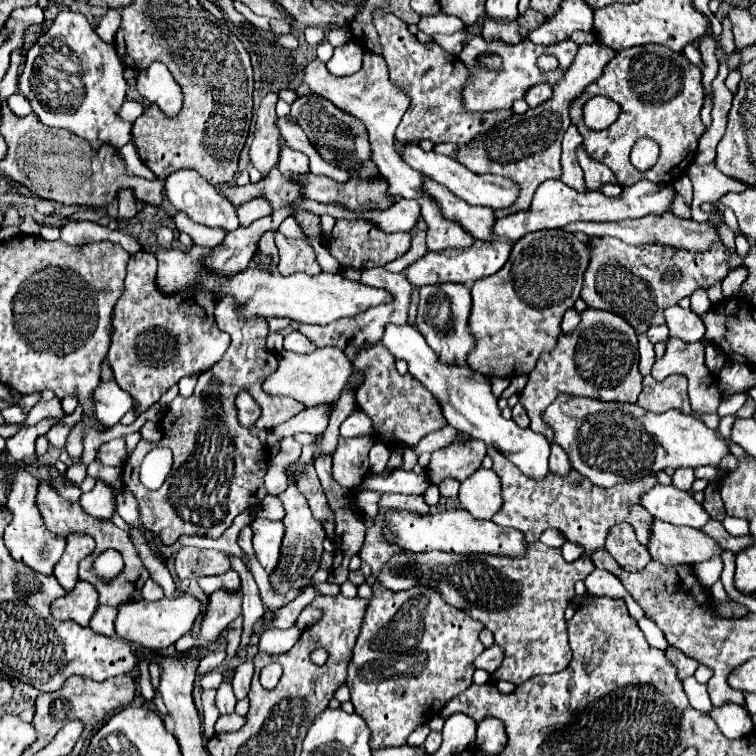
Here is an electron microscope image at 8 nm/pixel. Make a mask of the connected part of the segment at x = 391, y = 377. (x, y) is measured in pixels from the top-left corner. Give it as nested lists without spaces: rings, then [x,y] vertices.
[[[371,346],[363,352],[357,352],[353,366],[361,372],[367,372],[367,380],[361,384],[355,398],[359,410],[363,410],[373,420],[373,438],[385,440],[385,436],[391,436],[394,443],[407,444],[413,448],[429,432],[447,426],[435,396],[431,396],[431,392],[427,392],[427,388],[423,388],[423,384],[419,384],[419,380],[415,380],[411,374],[401,376],[395,368],[395,358],[383,346]]]

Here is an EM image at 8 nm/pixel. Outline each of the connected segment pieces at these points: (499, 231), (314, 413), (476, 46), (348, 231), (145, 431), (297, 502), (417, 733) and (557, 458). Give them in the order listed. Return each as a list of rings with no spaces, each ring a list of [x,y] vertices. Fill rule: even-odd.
[[[545,180],[535,192],[529,210],[509,214],[495,222],[495,236],[515,242],[529,232],[563,228],[571,222],[621,222],[627,218],[641,218],[651,212],[663,214],[667,212],[667,206],[673,200],[673,196],[675,189],[672,184],[656,184],[649,180],[641,180],[629,188],[623,188],[623,192],[617,198],[607,198],[601,192],[577,192],[575,188],[563,184],[563,180]]]
[[[319,404],[315,408],[305,408],[301,414],[297,414],[291,422],[285,422],[269,432],[267,446],[271,448],[279,438],[293,436],[295,432],[307,432],[307,434],[323,434],[327,428],[327,420],[333,412],[333,404]]]
[[[473,34],[467,40],[463,52],[459,54],[461,62],[465,62],[467,68],[471,70],[471,80],[467,82],[467,86],[463,90],[465,108],[471,110],[471,112],[487,112],[487,110],[497,110],[497,108],[511,108],[515,100],[525,98],[525,92],[531,86],[537,86],[537,84],[543,84],[543,82],[549,84],[549,86],[555,86],[563,78],[563,72],[567,72],[567,68],[571,66],[571,60],[575,60],[577,48],[579,46],[573,40],[567,40],[567,42],[561,42],[561,44],[551,44],[551,46],[537,46],[537,44],[529,42],[529,40],[521,40],[519,44],[503,44],[501,40],[487,40],[487,38],[483,38],[483,34]],[[483,52],[499,54],[503,58],[503,66],[499,70],[489,71],[478,65],[477,58]],[[541,54],[557,56],[559,68],[553,70],[553,72],[543,72],[541,68],[537,68],[537,58]]]
[[[337,220],[331,236],[325,238],[331,254],[343,268],[377,268],[405,254],[411,246],[411,232],[383,232],[369,220]]]
[[[147,421],[140,429],[142,439],[157,442],[162,436],[161,428],[158,423]]]
[[[291,484],[291,486],[289,486],[285,492],[281,492],[277,498],[283,502],[283,508],[285,508],[285,518],[283,518],[285,536],[283,536],[283,546],[281,546],[279,564],[275,566],[275,572],[269,574],[269,582],[271,582],[271,588],[273,588],[277,594],[285,594],[285,592],[289,592],[289,590],[305,588],[305,586],[311,582],[313,574],[315,574],[317,568],[319,568],[319,558],[321,558],[321,552],[323,552],[325,530],[323,530],[323,526],[313,518],[307,498],[297,490],[295,484]]]
[[[419,726],[419,728],[415,728],[415,730],[411,732],[407,744],[409,746],[422,746],[425,738],[427,738],[427,734],[429,734],[429,726]]]
[[[553,444],[553,446],[551,446],[549,470],[551,470],[551,472],[555,472],[555,474],[567,474],[567,472],[571,470],[569,456],[567,456],[567,452],[565,452],[559,444]]]

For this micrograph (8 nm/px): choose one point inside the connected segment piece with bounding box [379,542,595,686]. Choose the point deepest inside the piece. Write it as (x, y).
(521, 601)

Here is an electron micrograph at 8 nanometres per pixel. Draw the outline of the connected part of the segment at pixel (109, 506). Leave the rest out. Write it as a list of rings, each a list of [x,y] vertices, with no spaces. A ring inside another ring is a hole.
[[[97,480],[97,486],[91,492],[81,494],[81,508],[93,518],[111,518],[115,512],[113,488],[103,480]]]

